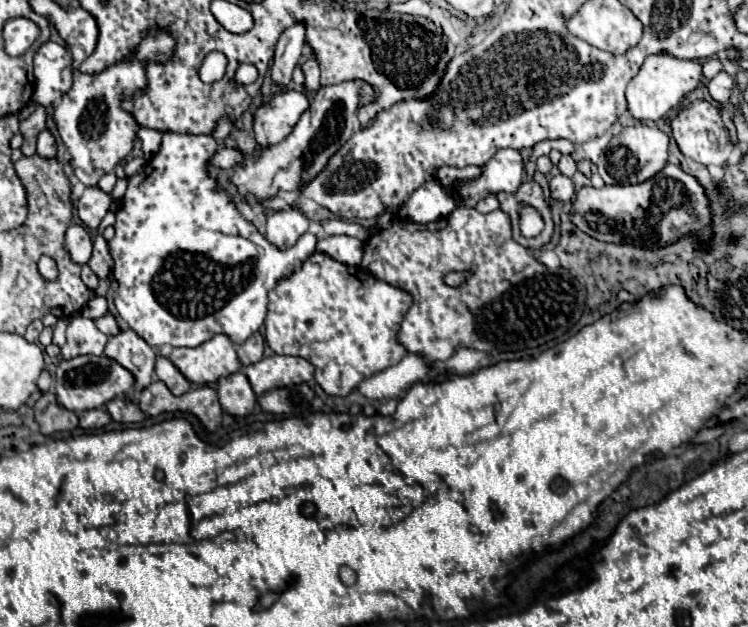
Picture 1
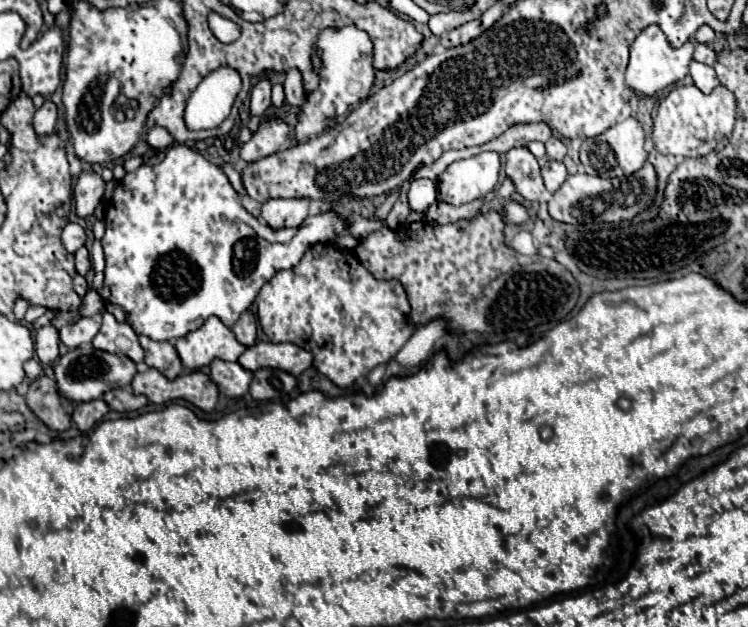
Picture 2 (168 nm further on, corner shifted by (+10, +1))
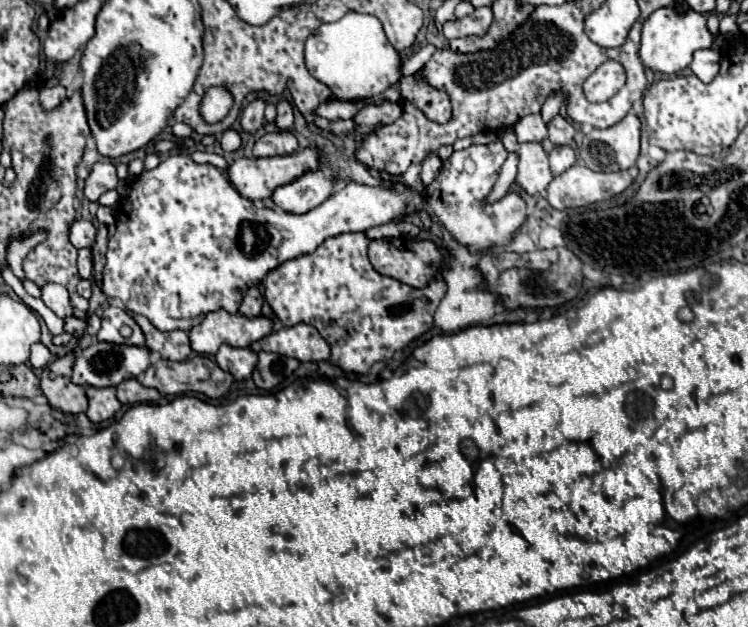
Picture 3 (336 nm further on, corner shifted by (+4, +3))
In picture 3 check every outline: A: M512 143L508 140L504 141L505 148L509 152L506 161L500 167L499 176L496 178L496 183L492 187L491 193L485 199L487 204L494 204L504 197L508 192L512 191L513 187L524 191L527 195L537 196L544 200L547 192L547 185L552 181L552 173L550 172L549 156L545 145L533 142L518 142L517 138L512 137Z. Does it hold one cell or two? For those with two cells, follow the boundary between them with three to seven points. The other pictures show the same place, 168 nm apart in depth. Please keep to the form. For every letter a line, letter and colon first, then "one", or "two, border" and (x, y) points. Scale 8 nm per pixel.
A: two, border (509, 152), (513, 152), (517, 156), (514, 186)

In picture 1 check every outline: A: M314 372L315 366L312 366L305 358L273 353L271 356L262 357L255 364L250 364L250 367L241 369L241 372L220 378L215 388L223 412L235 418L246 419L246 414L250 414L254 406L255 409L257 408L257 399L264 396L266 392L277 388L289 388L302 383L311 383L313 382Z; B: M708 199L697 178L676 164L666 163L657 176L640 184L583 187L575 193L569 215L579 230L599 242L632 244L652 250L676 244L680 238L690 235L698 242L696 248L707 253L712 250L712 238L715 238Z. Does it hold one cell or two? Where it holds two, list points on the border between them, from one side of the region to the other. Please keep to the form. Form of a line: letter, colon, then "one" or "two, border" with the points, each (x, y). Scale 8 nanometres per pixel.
A: two, border (241, 372), (247, 378), (257, 398)
B: one

